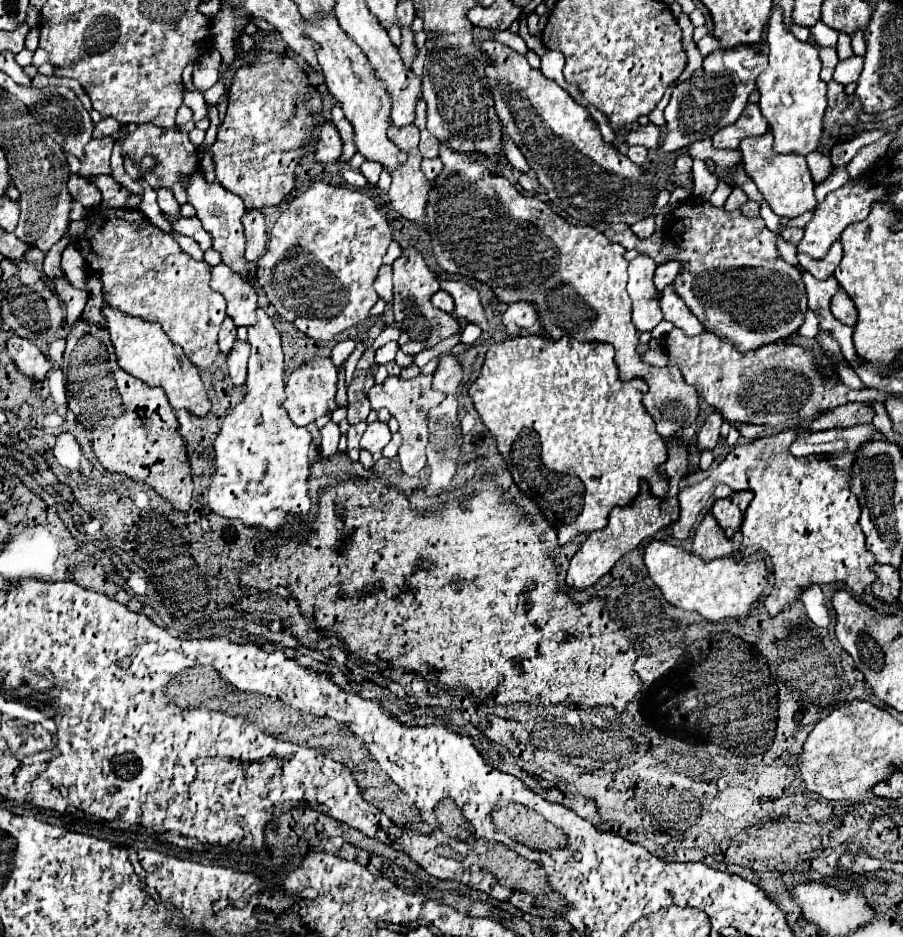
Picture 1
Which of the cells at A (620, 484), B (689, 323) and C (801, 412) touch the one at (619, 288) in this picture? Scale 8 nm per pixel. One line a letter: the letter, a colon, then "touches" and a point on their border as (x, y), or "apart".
A: touches (617, 369)
B: apart
C: touches (684, 379)

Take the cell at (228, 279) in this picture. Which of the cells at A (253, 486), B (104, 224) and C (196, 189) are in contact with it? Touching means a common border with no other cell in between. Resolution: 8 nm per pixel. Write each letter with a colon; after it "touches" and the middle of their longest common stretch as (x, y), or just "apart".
A: touches (255, 317)
B: touches (218, 292)
C: touches (234, 270)

